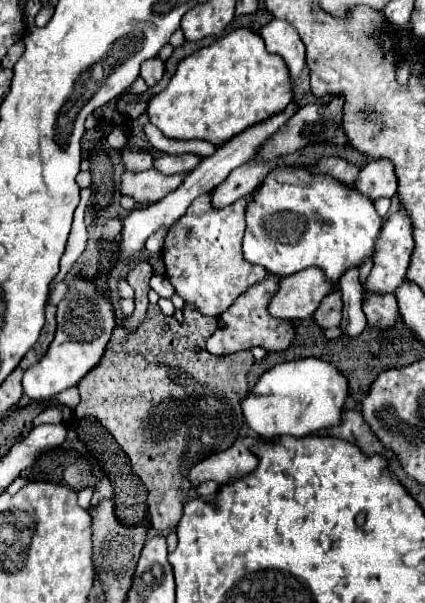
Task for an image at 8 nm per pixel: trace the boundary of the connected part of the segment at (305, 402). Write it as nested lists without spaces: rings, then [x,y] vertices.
[[[307,357],[307,359],[275,365],[273,369],[263,373],[255,385],[255,393],[249,393],[247,401],[243,401],[241,407],[245,413],[247,425],[263,439],[273,439],[273,437],[281,437],[281,435],[291,435],[291,437],[301,439],[301,437],[307,437],[315,431],[337,427],[341,423],[341,411],[343,411],[347,395],[349,395],[347,377],[335,365],[331,365],[323,359]]]

